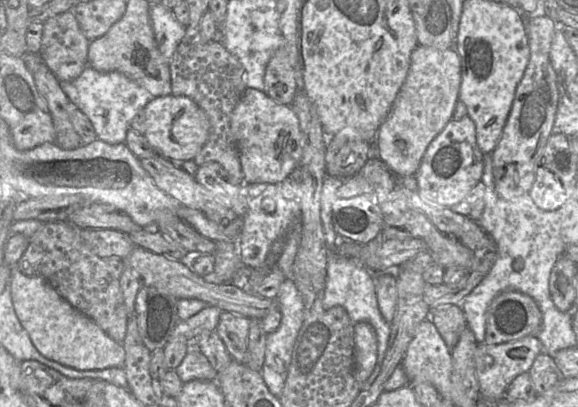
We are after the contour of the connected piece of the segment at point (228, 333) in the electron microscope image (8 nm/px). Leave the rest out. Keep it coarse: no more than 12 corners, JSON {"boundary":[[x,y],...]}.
{"boundary":[[222,311],[215,331],[247,363],[250,319]]}

